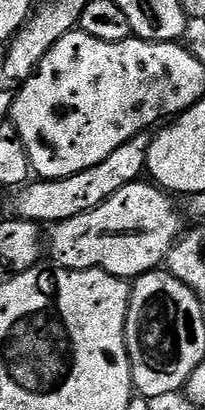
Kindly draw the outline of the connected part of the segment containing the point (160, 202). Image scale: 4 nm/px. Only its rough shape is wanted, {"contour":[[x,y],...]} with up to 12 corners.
{"contour":[[156,183],[123,186],[52,225],[71,270],[132,281],[160,269],[181,212]]}

